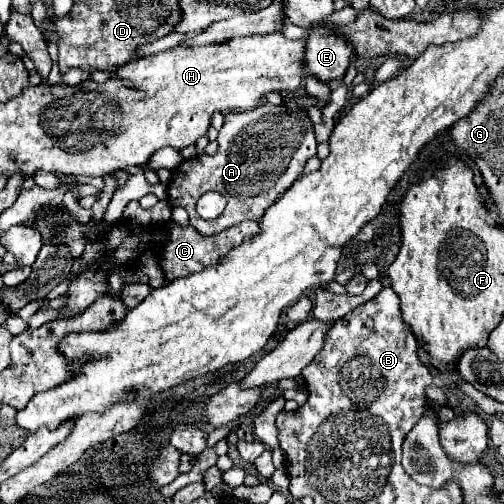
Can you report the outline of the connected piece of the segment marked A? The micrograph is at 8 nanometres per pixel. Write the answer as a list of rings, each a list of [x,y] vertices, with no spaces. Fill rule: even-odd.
[[[262,104],[250,112],[228,112],[218,132],[218,152],[214,156],[194,156],[174,168],[168,200],[188,212],[190,226],[202,236],[214,236],[242,220],[258,222],[266,208],[302,176],[306,160],[314,154],[314,126],[304,108],[290,110],[286,106]],[[208,190],[216,190],[228,200],[228,206],[216,220],[202,220],[196,212],[198,198]]]

